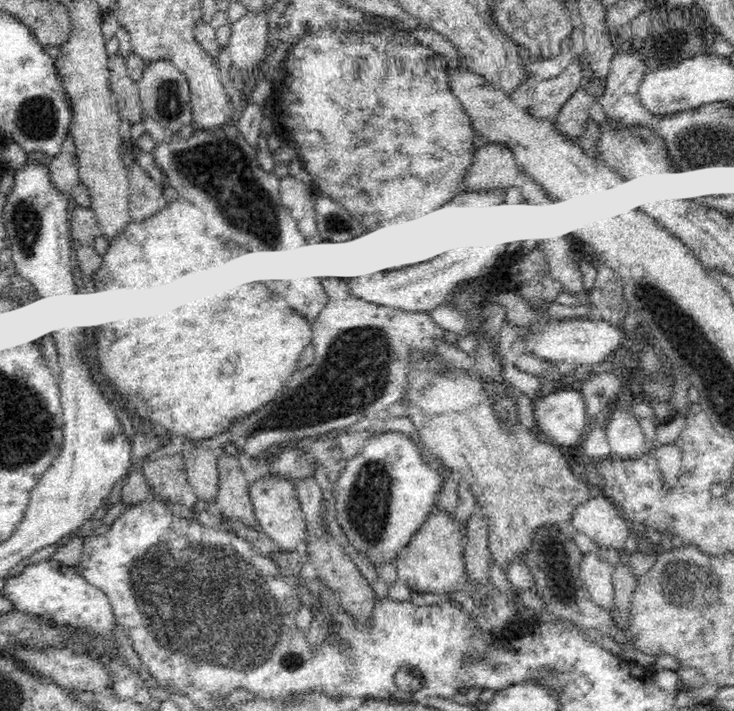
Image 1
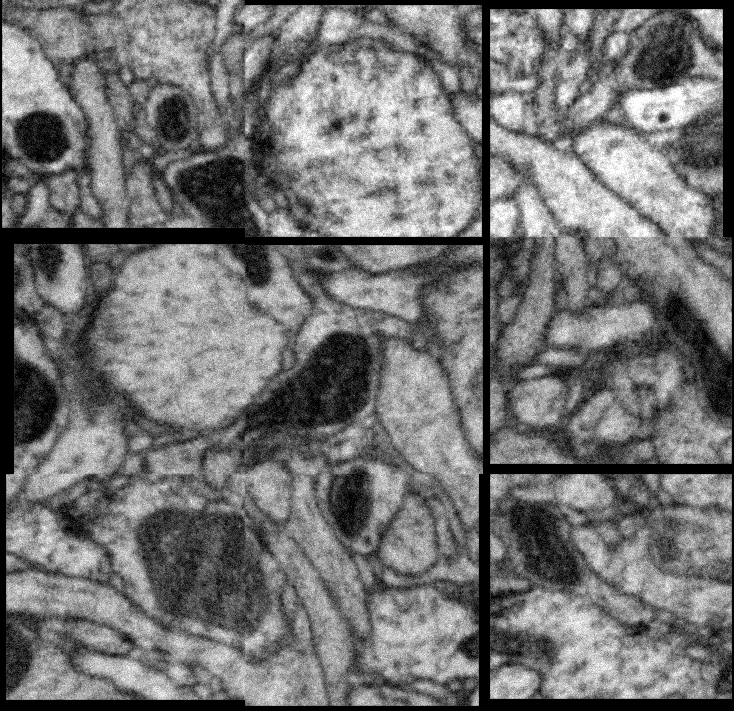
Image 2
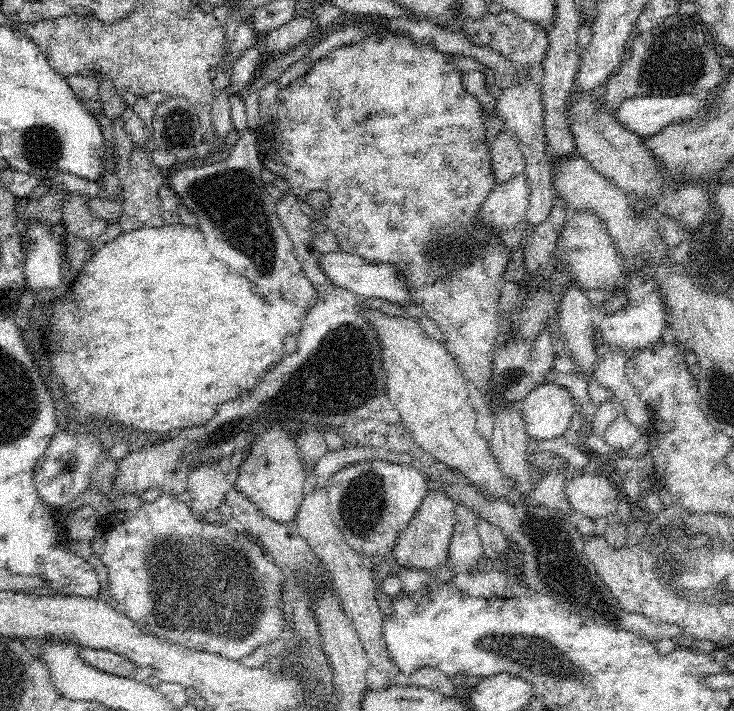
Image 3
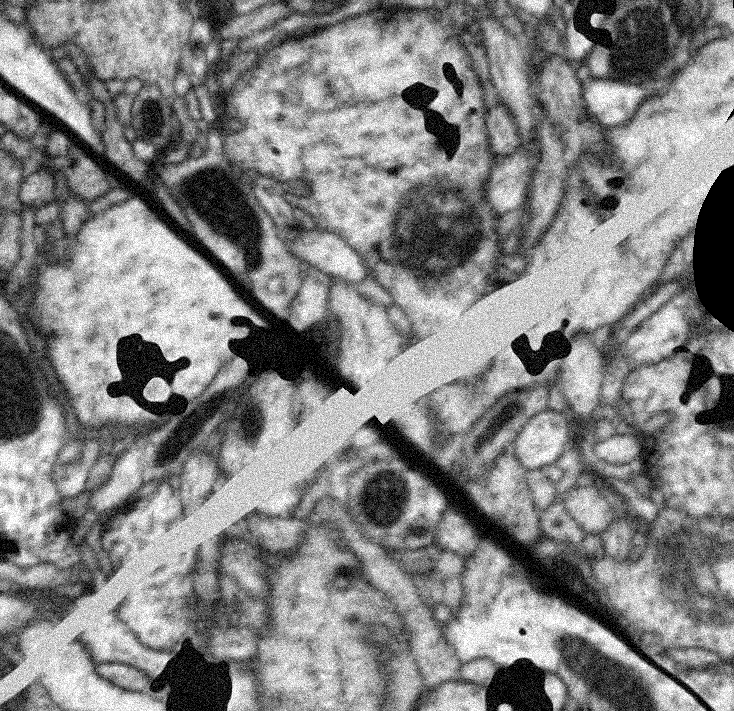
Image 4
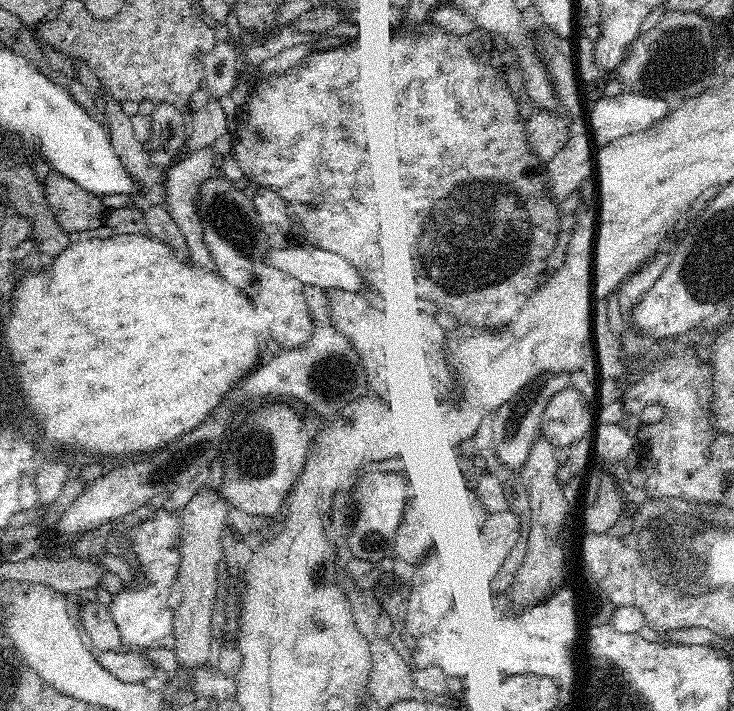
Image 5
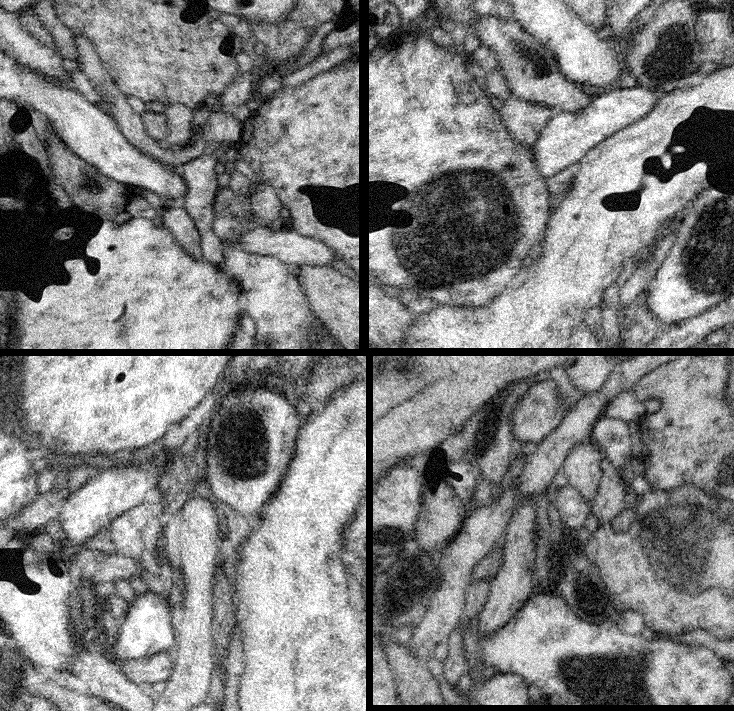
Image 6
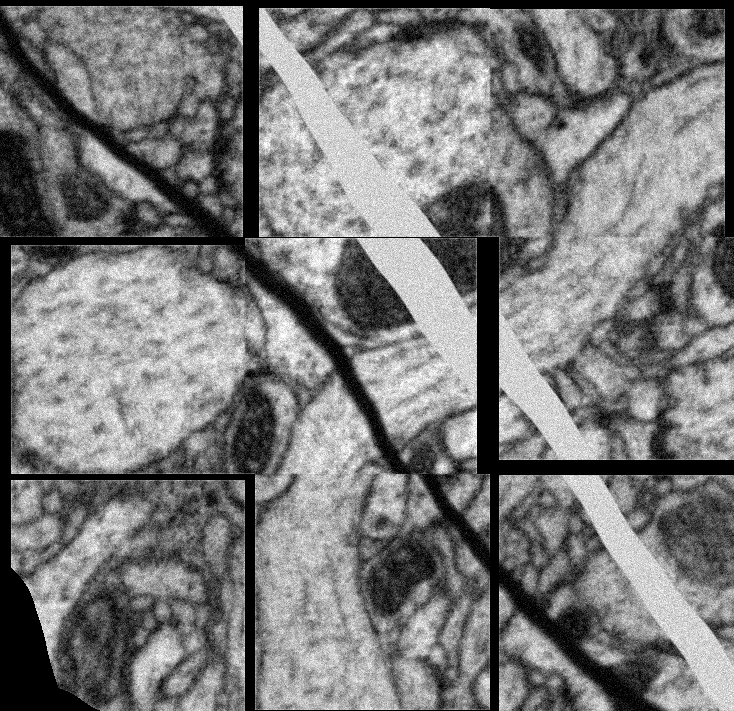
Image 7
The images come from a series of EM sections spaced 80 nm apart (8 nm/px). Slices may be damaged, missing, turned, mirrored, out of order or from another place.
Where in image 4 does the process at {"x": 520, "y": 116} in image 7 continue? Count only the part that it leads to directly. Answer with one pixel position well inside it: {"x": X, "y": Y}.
{"x": 504, "y": 136}

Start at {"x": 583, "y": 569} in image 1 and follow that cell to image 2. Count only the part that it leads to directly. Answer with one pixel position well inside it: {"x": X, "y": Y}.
{"x": 705, "y": 566}

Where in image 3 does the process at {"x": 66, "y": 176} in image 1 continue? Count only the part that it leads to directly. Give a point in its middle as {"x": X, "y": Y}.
{"x": 51, "y": 208}

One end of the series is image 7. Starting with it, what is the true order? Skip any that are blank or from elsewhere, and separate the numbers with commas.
7, 6, 5, 4, 3, 2, 1

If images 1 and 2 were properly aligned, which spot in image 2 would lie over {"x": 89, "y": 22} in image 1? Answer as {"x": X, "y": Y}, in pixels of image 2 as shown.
{"x": 91, "y": 35}

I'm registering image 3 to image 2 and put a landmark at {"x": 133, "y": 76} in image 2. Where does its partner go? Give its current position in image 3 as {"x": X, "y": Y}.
{"x": 136, "y": 87}

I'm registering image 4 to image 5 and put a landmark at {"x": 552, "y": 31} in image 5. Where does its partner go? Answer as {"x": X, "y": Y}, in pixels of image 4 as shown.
{"x": 514, "y": 9}

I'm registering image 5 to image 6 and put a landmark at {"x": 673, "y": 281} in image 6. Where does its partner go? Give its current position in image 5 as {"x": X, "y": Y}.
{"x": 673, "y": 294}

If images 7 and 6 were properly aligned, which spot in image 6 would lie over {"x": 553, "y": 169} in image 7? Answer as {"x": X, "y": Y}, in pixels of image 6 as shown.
{"x": 556, "y": 154}

